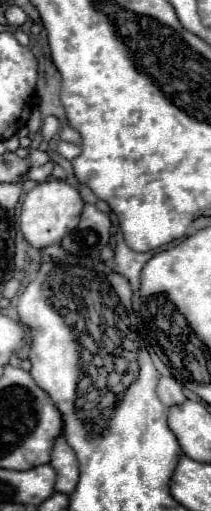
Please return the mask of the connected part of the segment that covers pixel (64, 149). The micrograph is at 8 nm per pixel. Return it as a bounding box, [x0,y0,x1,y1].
[57,141,81,159]

